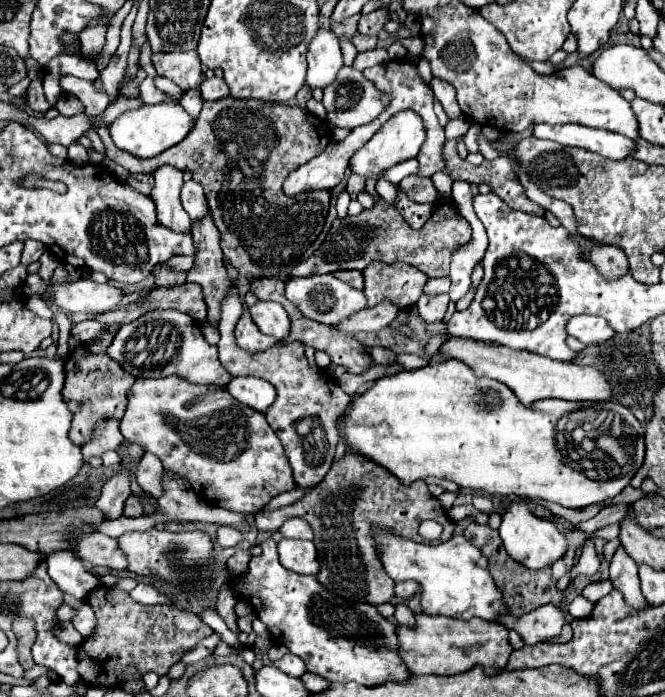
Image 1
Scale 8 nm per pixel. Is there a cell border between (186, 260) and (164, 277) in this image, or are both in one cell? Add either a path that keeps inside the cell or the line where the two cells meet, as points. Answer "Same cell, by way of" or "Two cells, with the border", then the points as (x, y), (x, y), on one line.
Two cells, with the border (163, 264), (163, 266), (166, 266), (168, 269), (171, 269), (171, 272), (187, 273)

